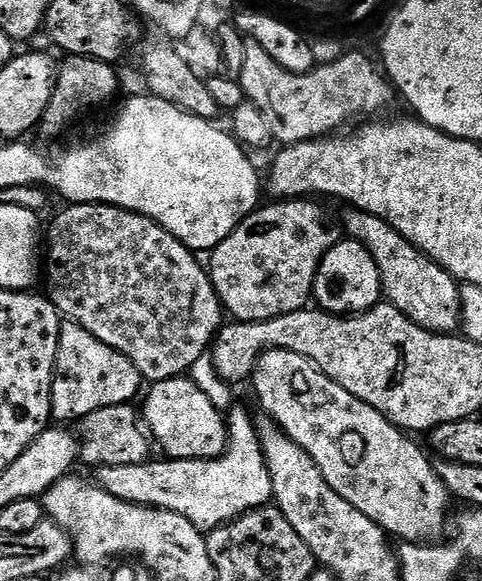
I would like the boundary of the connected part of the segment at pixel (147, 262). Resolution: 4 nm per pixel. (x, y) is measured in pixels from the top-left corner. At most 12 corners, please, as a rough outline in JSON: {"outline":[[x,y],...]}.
{"outline":[[73,203],[46,298],[148,384],[225,319],[208,268],[149,217]]}

